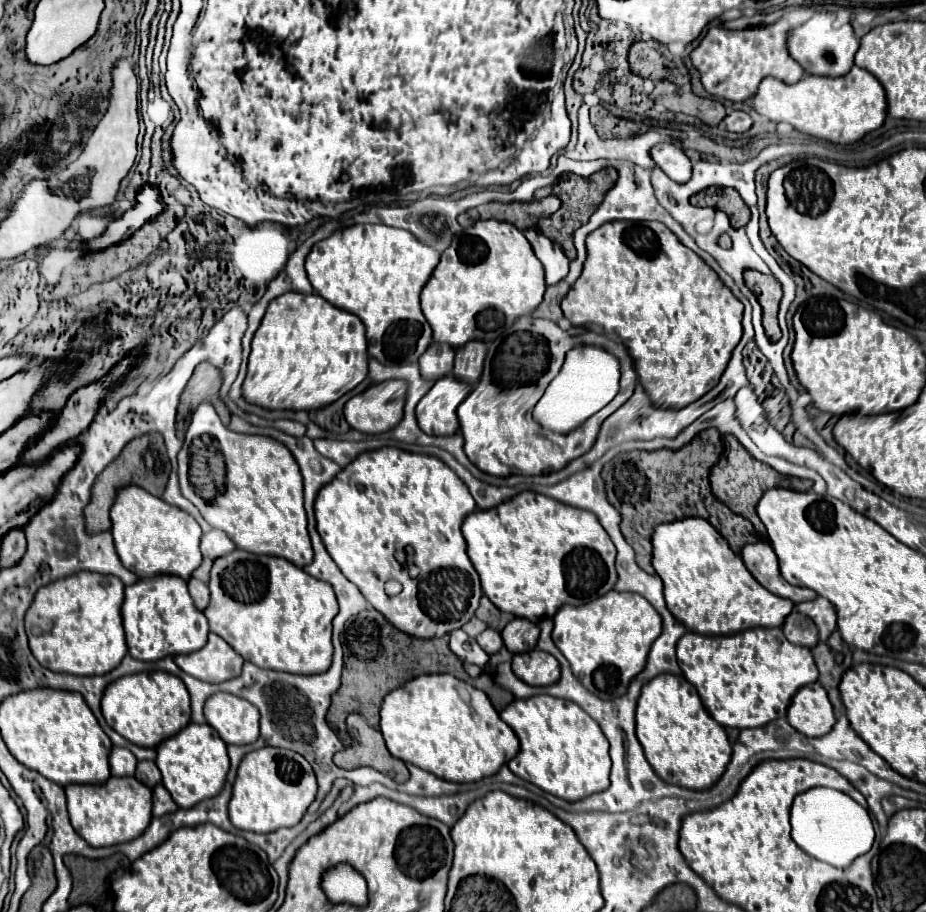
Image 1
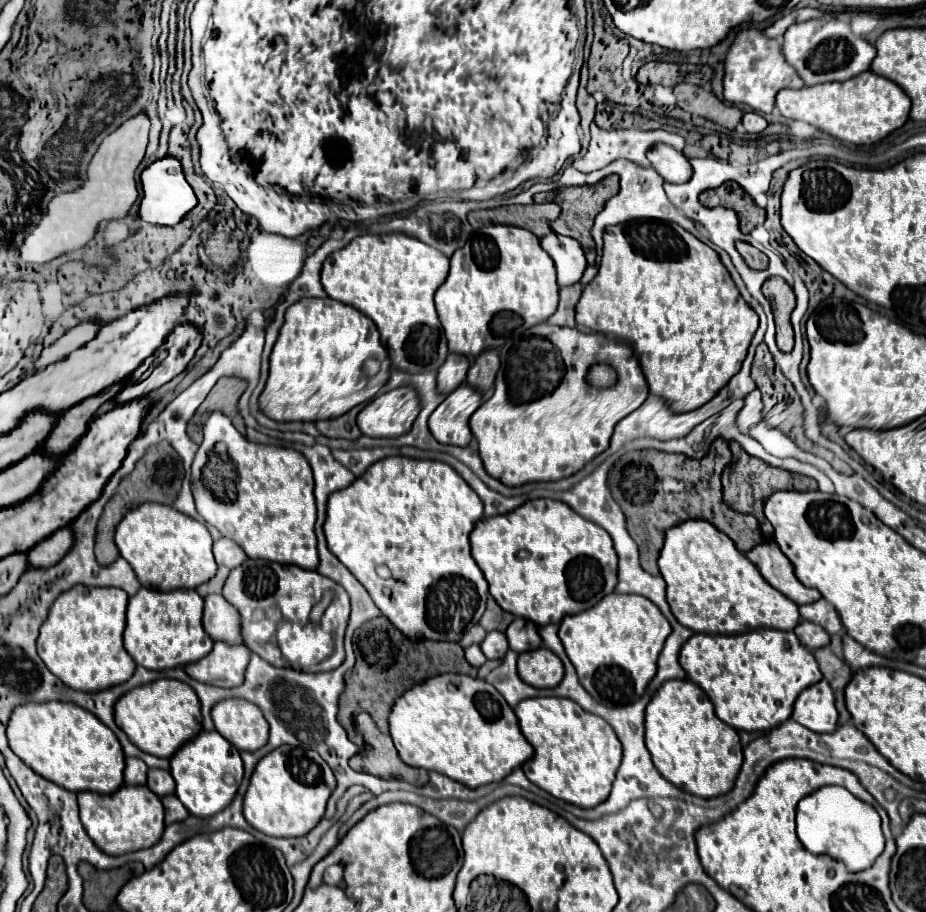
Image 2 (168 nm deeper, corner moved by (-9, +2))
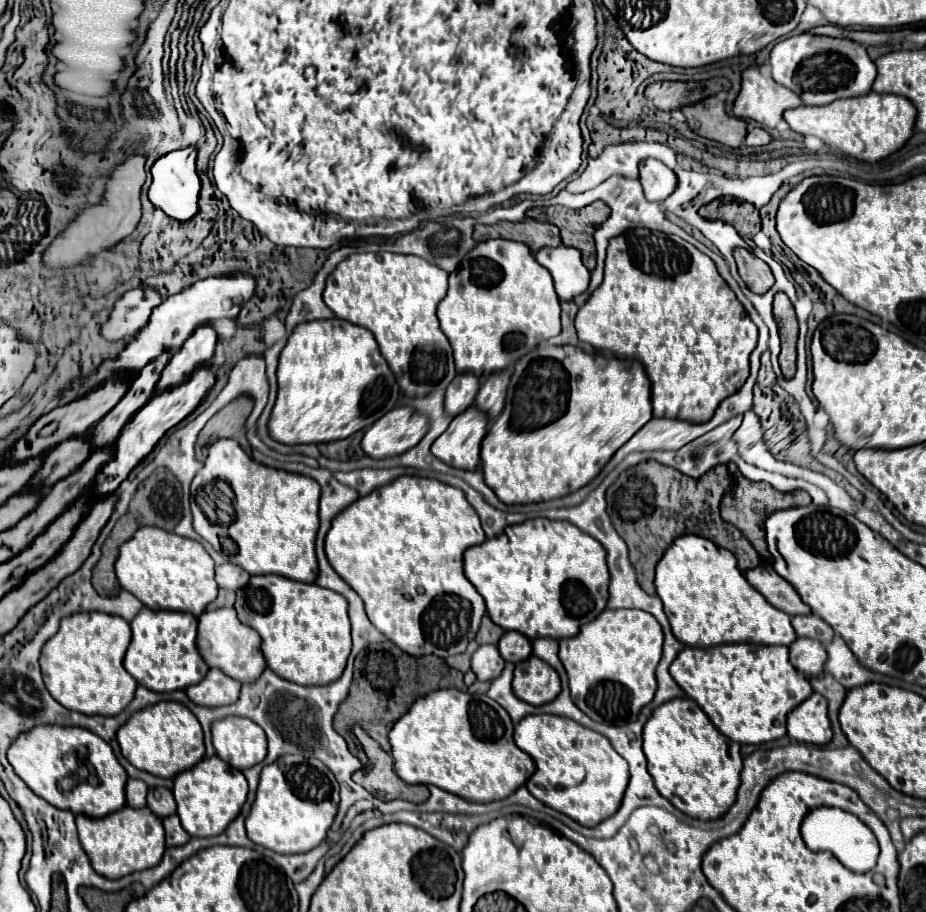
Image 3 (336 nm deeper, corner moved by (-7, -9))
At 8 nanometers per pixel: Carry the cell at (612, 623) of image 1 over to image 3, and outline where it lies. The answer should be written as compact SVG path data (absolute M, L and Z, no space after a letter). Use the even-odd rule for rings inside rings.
M604 609L578 635L560 639L558 657L568 673L572 701L590 719L606 725L634 721L656 693L656 665L662 657L660 623L640 609Z

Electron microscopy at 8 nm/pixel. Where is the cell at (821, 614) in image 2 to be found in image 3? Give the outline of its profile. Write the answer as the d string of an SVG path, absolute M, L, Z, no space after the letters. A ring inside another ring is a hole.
M816 613L792 617L792 627L794 627L794 631L796 631L798 637L818 639L822 645L828 645L830 639L834 637L832 627L824 619L820 619Z

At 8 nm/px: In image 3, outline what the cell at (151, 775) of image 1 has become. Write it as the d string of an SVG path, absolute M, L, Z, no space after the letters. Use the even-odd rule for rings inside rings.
M166 787L148 789L148 807L160 817L168 817L176 813L176 801L174 801L172 791Z

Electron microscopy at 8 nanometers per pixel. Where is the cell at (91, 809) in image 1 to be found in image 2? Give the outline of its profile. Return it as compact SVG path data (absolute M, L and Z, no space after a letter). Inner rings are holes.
M122 786L112 796L100 796L94 792L78 794L80 820L86 834L108 856L120 856L154 846L164 832L164 808L160 798L146 786Z

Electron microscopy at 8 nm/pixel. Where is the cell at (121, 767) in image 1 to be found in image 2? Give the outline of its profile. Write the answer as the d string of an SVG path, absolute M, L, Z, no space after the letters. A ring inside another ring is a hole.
M126 758L124 768L124 784L128 786L144 786L146 784L148 766L140 758Z

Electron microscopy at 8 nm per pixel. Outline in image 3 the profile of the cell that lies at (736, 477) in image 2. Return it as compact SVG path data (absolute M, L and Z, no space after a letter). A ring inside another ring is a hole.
M728 463L728 469L730 469L730 477L732 477L732 489L728 493L730 501L732 503L720 503L720 513L722 513L722 519L732 523L734 527L738 527L746 539L754 545L754 549L762 555L762 561L764 563L772 563L770 559L770 553L768 553L768 547L766 547L766 533L764 533L764 519L778 511L778 509L790 509L794 505L810 505L812 499L810 495L806 495L806 491L794 491L794 493L780 493L780 491L774 491L774 487L770 487L768 483L750 483L750 479L746 479L738 467L734 467L734 463Z

